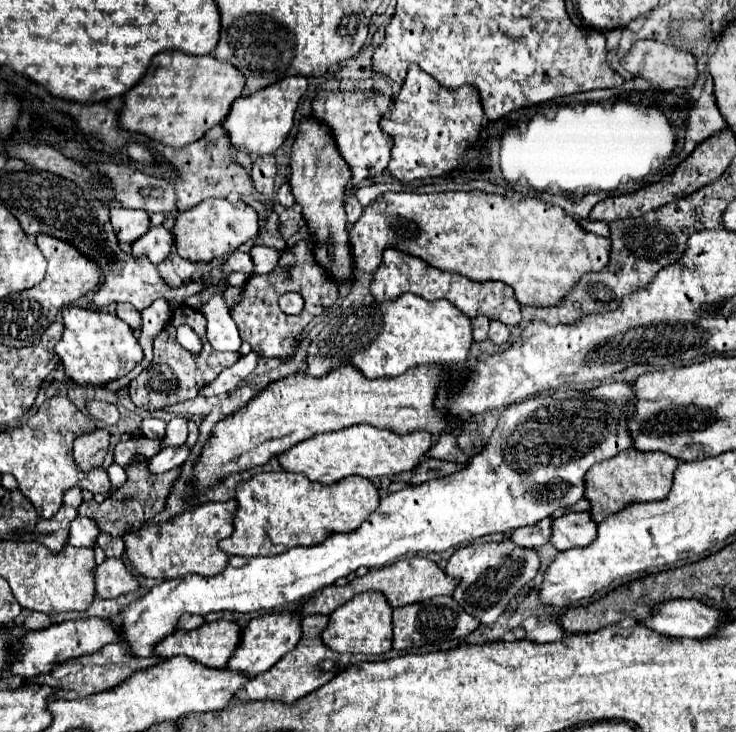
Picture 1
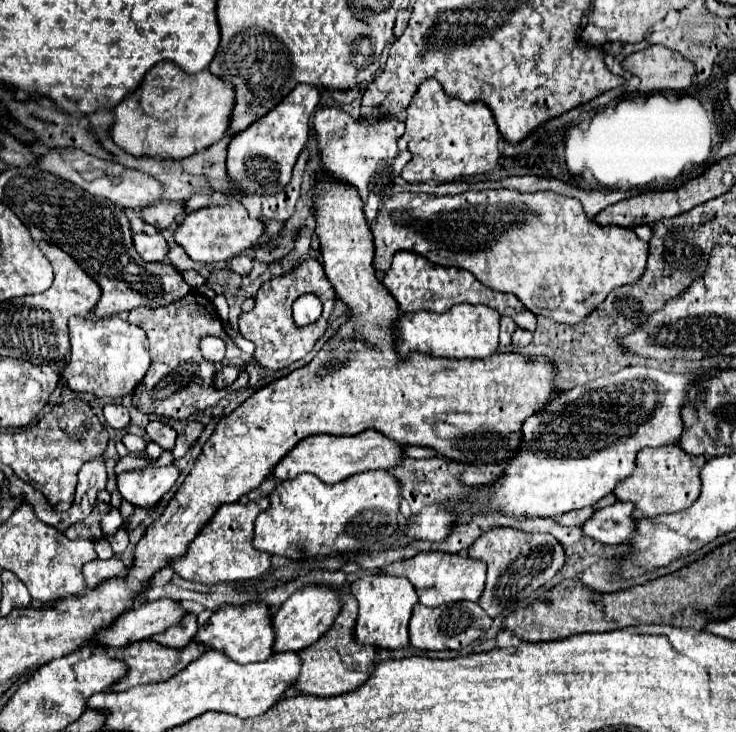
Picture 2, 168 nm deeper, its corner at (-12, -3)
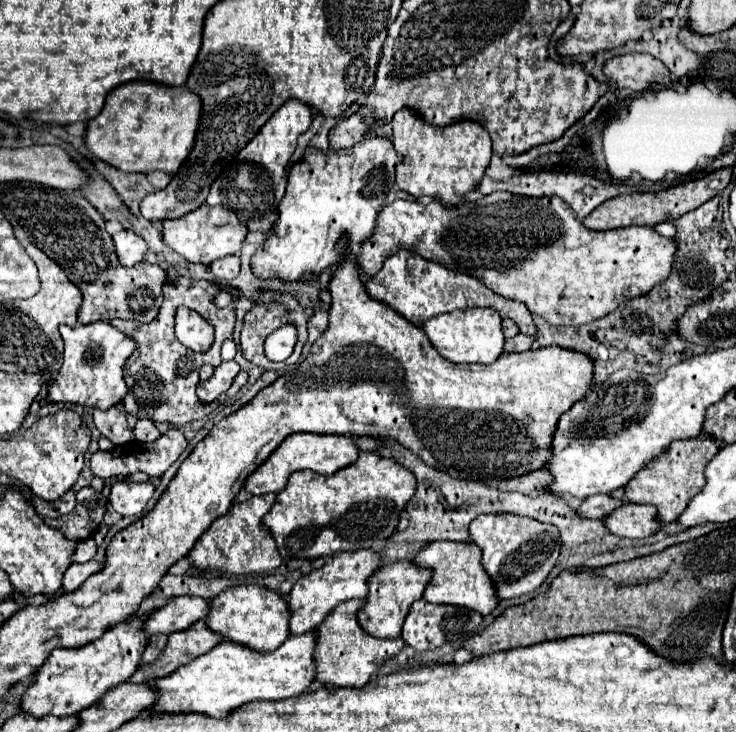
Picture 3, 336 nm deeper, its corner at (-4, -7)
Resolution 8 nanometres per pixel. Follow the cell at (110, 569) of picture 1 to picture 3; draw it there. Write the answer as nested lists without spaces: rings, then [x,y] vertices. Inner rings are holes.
[[[90,560],[84,564],[76,564],[76,562],[70,564],[70,568],[64,574],[64,592],[74,592],[88,576],[96,574],[100,568],[104,568],[104,564],[96,560]]]

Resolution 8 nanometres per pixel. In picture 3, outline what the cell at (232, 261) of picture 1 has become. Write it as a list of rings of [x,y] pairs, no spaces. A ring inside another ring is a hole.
[[[226,256],[212,262],[212,274],[216,280],[234,280],[240,272],[240,258],[238,256]]]

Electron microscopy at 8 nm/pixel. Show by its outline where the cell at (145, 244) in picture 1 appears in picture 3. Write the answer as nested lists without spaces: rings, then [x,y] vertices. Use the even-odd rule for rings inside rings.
[[[124,230],[124,232],[114,234],[112,240],[114,240],[116,254],[118,254],[118,260],[122,266],[134,266],[144,260],[144,252],[148,248],[146,248],[146,242],[138,234]]]

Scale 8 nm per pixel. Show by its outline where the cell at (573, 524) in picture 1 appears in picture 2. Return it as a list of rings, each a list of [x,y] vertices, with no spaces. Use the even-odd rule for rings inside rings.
[[[616,502],[614,506],[596,510],[584,524],[584,534],[602,544],[622,544],[636,534],[636,518],[632,516],[634,504]]]

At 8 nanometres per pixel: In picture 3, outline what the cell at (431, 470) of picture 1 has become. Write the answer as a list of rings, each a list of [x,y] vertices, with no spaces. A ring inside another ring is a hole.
[[[536,470],[536,472],[528,472],[528,474],[522,474],[518,478],[508,478],[508,480],[500,480],[498,488],[502,492],[524,492],[524,494],[530,494],[534,490],[542,490],[546,488],[546,484],[552,482],[552,476],[544,470]]]

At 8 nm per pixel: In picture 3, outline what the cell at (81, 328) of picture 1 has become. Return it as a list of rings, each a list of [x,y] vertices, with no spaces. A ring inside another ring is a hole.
[[[108,322],[78,324],[74,328],[60,326],[64,340],[64,362],[56,380],[48,386],[52,402],[70,402],[86,408],[112,408],[128,392],[124,382],[124,364],[136,352],[136,340],[120,332]]]

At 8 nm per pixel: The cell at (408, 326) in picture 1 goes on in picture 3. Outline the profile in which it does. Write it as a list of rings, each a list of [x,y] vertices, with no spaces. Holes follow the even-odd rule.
[[[466,308],[448,312],[444,316],[434,316],[424,324],[424,334],[438,350],[442,358],[454,364],[490,364],[502,354],[504,334],[500,326],[502,318],[494,308]]]

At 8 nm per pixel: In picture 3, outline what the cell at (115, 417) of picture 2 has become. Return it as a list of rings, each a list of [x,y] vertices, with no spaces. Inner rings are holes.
[[[120,408],[94,410],[94,424],[112,444],[126,444],[134,440],[134,434],[126,426],[126,412]]]

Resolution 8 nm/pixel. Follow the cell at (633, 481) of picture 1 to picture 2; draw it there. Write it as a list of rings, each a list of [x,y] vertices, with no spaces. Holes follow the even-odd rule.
[[[670,444],[670,446],[658,446],[658,448],[644,448],[644,452],[640,452],[640,456],[636,456],[636,472],[628,478],[622,480],[614,494],[618,500],[622,502],[632,502],[636,504],[636,516],[638,518],[652,518],[652,516],[660,516],[660,514],[668,514],[668,512],[680,512],[684,508],[688,508],[690,504],[694,504],[694,500],[700,496],[700,470],[706,464],[704,456],[694,456],[684,452],[678,444]]]

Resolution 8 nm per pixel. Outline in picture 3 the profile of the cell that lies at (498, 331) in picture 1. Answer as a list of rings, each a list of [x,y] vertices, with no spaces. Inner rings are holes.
[[[516,334],[514,338],[508,338],[504,344],[504,352],[526,352],[532,348],[534,338],[526,334]]]

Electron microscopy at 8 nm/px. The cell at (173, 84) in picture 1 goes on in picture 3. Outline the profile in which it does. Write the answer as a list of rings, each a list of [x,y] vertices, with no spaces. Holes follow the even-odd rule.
[[[134,80],[114,88],[106,96],[102,112],[86,126],[86,146],[98,158],[124,172],[148,174],[152,170],[162,170],[168,174],[176,174],[180,170],[180,164],[184,164],[188,152],[192,150],[192,140],[196,140],[198,126],[200,126],[200,100],[196,100],[194,92],[188,92],[188,88],[184,86],[166,86],[148,80]]]

